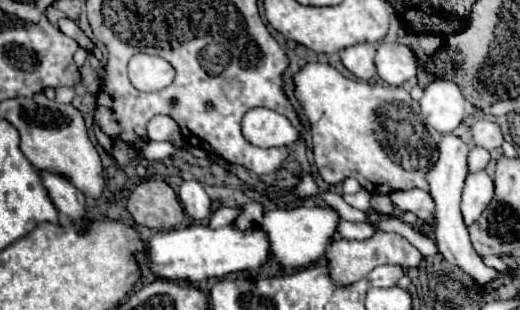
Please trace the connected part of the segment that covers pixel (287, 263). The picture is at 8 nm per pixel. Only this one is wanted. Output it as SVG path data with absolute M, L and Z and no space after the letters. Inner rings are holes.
M295 206L295 208L275 208L265 212L259 228L267 234L271 246L271 258L281 268L305 268L317 262L325 254L325 248L329 246L331 236L335 234L337 222L339 214L331 208Z

